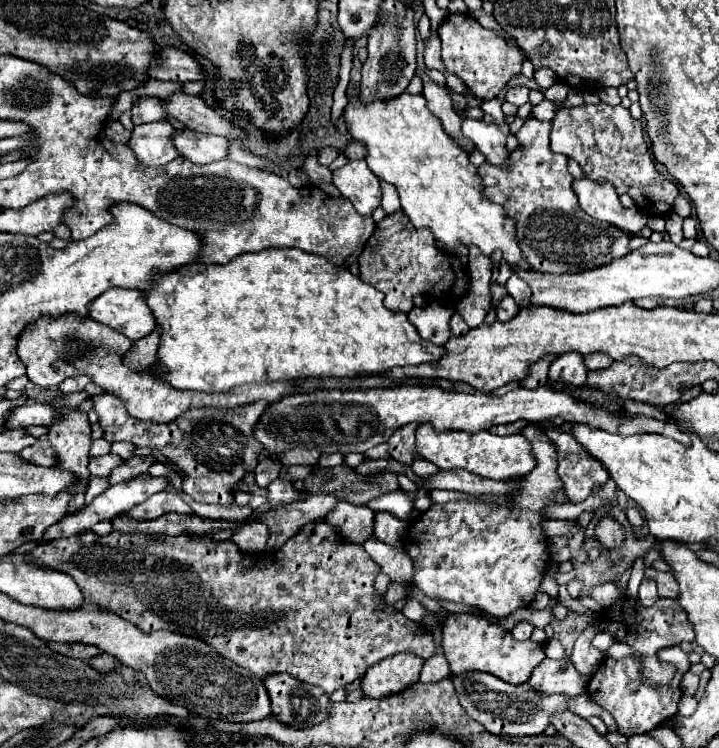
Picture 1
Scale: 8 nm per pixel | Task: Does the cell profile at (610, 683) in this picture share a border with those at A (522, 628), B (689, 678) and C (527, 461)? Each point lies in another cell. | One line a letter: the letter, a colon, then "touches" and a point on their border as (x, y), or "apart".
A: apart
B: touches (680, 681)
C: apart

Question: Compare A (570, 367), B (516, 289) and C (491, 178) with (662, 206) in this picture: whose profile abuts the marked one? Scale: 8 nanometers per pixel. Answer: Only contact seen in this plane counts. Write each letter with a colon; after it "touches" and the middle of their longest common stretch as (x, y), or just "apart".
A: apart
B: apart
C: touches (549, 144)

